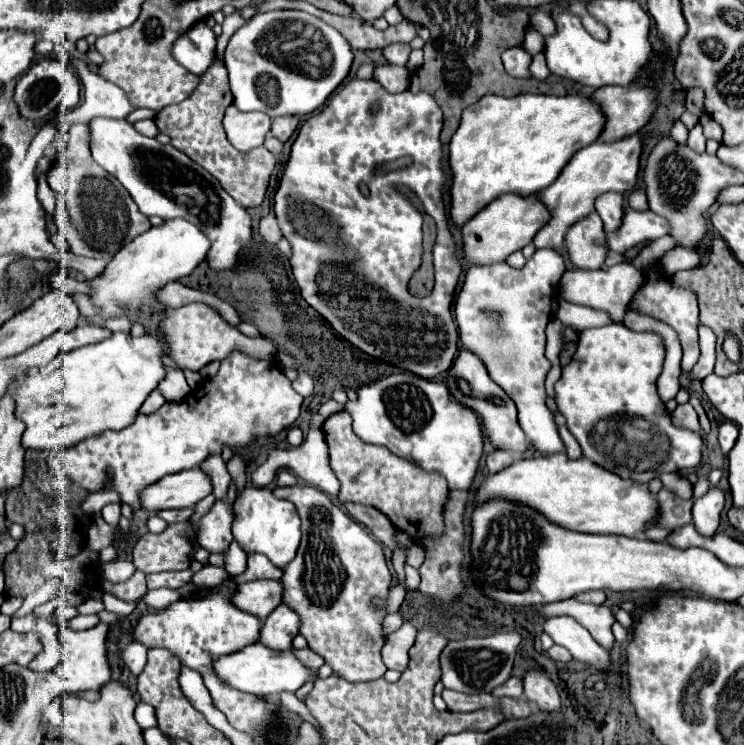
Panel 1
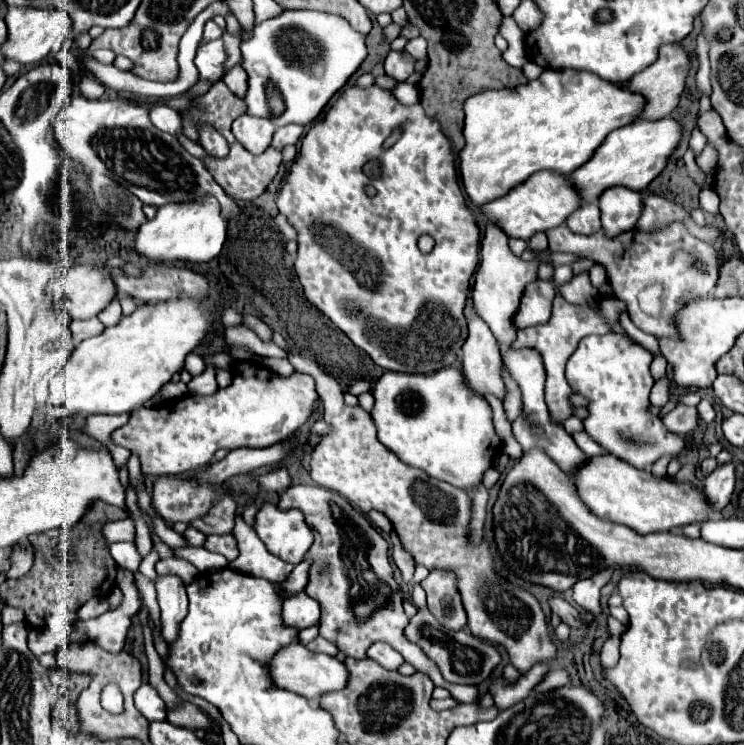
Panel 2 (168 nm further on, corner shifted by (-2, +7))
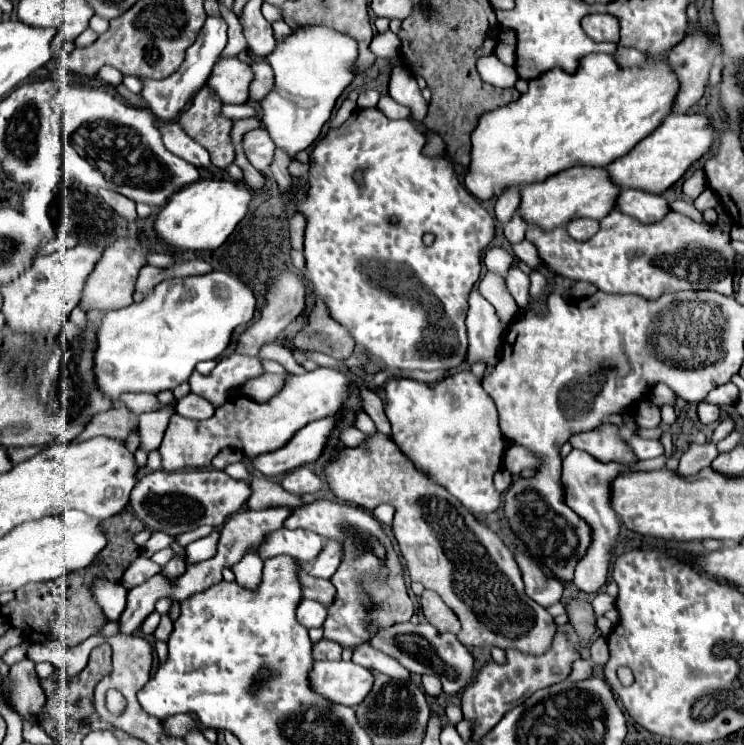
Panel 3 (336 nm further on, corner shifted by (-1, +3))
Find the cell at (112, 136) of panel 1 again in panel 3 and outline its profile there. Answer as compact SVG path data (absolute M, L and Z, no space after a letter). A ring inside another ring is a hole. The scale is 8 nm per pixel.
M65 84L57 92L55 100L63 110L65 168L81 184L115 190L115 192L131 198L133 202L143 202L149 206L165 206L165 202L173 194L177 194L181 188L185 188L201 178L199 170L191 162L181 160L179 156L171 154L163 146L161 134L155 124L155 116L151 114L149 108L129 106L105 90L79 86L79 84Z

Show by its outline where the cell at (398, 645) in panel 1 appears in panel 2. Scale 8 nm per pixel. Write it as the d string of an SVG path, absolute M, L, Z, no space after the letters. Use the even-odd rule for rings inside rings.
M376 642L368 648L368 658L376 660L380 666L384 666L386 670L398 670L404 664L404 658L400 652L396 652L392 646L384 644L384 642Z

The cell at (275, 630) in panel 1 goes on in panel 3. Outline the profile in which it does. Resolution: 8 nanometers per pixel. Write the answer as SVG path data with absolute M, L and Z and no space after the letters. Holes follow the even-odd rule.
M301 600L297 606L297 622L305 628L321 628L325 622L327 610L321 602L315 600Z

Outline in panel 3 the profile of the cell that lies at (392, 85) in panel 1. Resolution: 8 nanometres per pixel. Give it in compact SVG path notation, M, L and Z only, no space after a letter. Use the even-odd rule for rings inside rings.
M365 90L359 94L359 100L357 100L357 106L359 108L365 108L365 106L375 106L379 102L379 92L377 90Z

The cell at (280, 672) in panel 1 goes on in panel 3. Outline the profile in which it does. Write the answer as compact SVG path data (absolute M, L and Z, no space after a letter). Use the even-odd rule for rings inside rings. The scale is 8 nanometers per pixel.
M313 662L309 670L309 686L315 694L329 702L355 706L369 694L373 676L355 662Z

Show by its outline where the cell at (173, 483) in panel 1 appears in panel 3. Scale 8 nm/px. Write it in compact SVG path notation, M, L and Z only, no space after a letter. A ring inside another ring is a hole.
M327 416L323 420L315 420L307 424L283 448L251 458L253 470L261 472L267 478L275 478L303 464L315 462L321 456L321 450L335 422L337 422L337 416Z

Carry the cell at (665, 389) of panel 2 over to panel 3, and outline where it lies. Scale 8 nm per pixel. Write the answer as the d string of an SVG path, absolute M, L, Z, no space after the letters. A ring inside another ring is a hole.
M641 402L637 406L637 424L641 428L655 428L661 424L661 410L653 402Z

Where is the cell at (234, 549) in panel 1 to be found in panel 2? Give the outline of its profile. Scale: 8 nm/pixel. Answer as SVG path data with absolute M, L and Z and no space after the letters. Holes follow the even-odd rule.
M232 534L226 536L206 536L204 548L210 552L218 552L222 556L226 556L228 562L232 562L238 556L238 548L236 548L236 540Z

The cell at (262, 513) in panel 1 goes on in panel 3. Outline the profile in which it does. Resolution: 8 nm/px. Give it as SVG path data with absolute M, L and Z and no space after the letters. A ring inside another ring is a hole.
M279 528L265 536L265 540L257 548L257 554L261 560L285 554L301 564L309 564L321 552L321 548L323 538L319 534L313 534L311 530Z

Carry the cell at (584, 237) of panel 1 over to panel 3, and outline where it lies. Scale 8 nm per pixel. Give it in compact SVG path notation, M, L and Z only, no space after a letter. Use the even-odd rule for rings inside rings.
M579 218L567 224L567 232L569 236L577 241L585 241L590 239L599 230L599 220L591 220L591 218Z

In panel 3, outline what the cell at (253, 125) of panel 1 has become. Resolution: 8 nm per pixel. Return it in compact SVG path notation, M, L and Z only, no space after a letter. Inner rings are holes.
M263 126L249 130L243 138L243 152L247 160L261 172L267 172L267 166L271 164L271 158L273 158L273 150L275 150L275 144Z

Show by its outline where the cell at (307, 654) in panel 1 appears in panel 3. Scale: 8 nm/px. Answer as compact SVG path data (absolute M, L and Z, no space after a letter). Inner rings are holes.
M319 640L313 644L313 658L315 660L341 660L341 646L331 640Z

